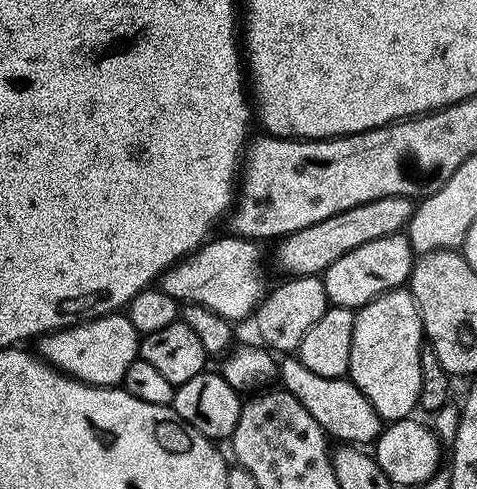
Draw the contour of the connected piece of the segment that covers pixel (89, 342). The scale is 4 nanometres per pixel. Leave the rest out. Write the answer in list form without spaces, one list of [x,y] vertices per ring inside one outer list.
[[[110,312],[107,316],[84,318],[69,328],[38,337],[37,352],[52,368],[65,376],[72,376],[82,384],[113,388],[122,385],[125,370],[129,370],[129,366],[133,366],[133,362],[139,359],[140,339],[141,334],[133,322],[129,322],[126,314]]]

